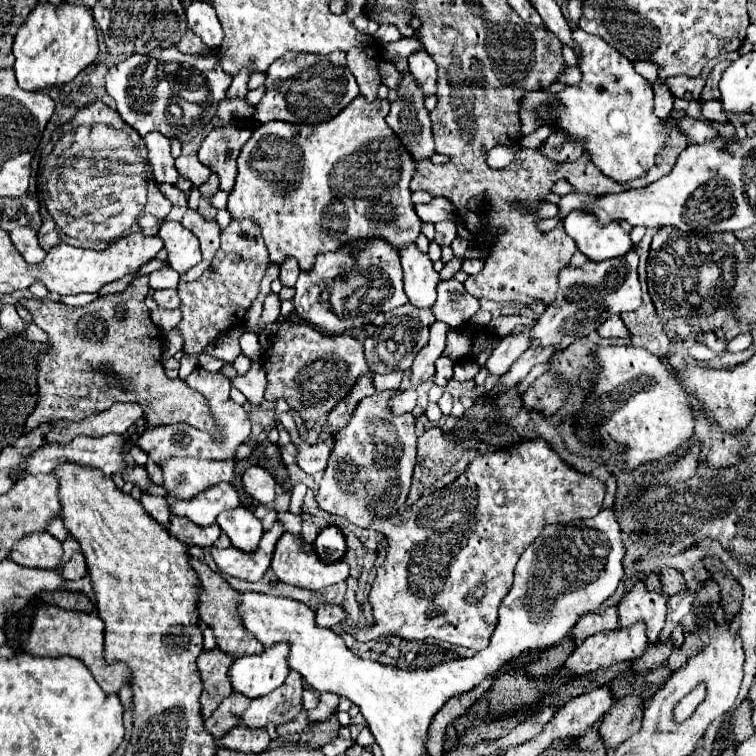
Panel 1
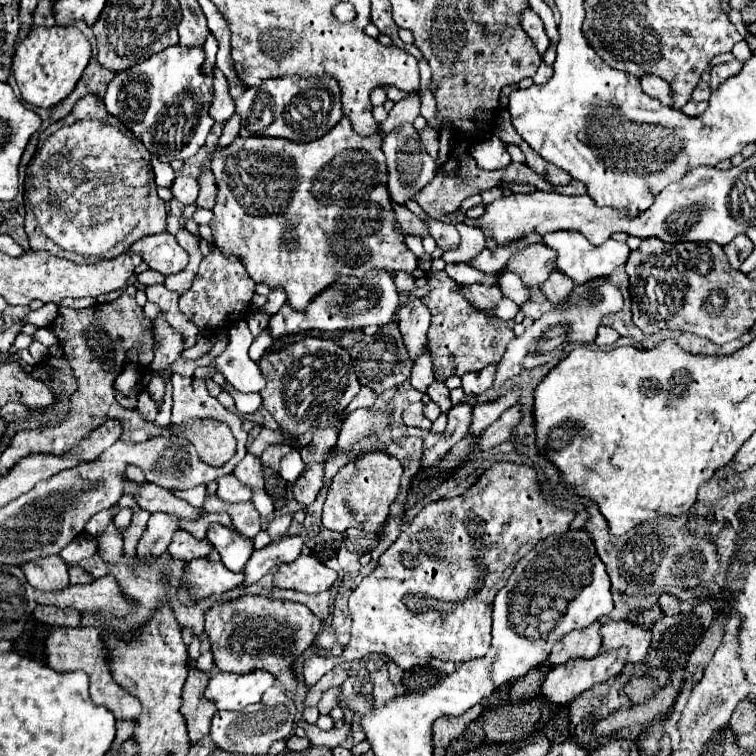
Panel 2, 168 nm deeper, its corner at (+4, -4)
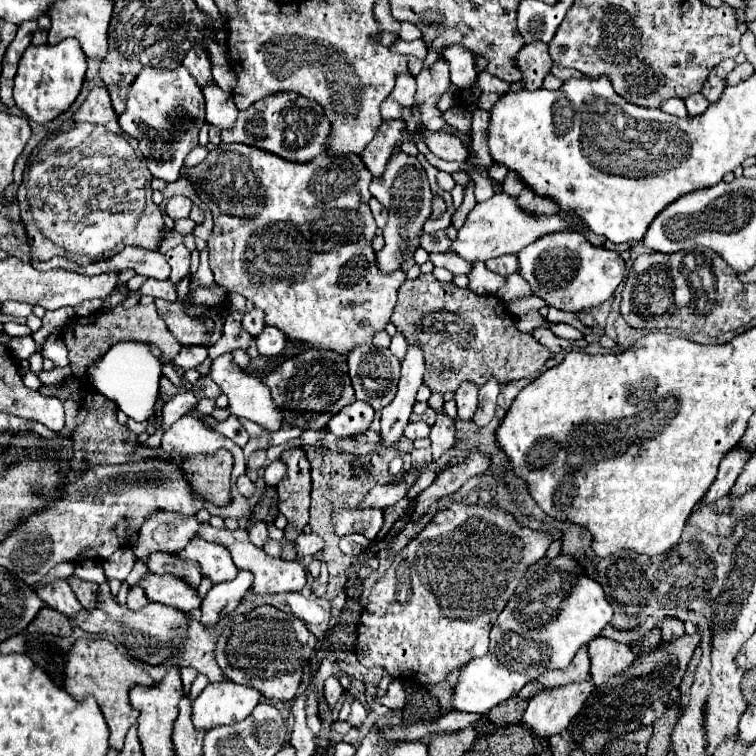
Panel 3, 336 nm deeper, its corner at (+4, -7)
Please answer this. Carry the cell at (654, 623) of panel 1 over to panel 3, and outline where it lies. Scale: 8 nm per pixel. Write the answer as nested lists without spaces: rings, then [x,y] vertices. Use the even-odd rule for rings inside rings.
[[[602,636],[588,644],[588,656],[592,664],[592,680],[596,686],[604,684],[612,676],[618,676],[634,662],[630,646]]]

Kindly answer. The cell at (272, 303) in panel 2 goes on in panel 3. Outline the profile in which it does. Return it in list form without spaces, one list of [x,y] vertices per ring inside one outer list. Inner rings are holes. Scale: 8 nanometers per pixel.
[[[250,310],[244,314],[242,318],[242,328],[250,334],[250,336],[258,336],[264,328],[264,312],[260,310]]]

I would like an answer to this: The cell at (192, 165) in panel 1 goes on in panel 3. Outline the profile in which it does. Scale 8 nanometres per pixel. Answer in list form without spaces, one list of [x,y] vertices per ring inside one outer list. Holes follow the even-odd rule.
[[[172,196],[172,198],[166,202],[164,214],[170,216],[172,220],[180,220],[180,218],[188,218],[190,208],[192,208],[192,202],[190,202],[186,196]]]

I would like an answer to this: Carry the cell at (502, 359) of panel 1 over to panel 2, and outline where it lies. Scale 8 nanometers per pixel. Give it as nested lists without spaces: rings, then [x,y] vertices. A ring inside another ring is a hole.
[[[486,365],[482,373],[468,373],[462,377],[462,389],[466,395],[480,395],[492,387],[492,377],[496,377],[496,365]]]

